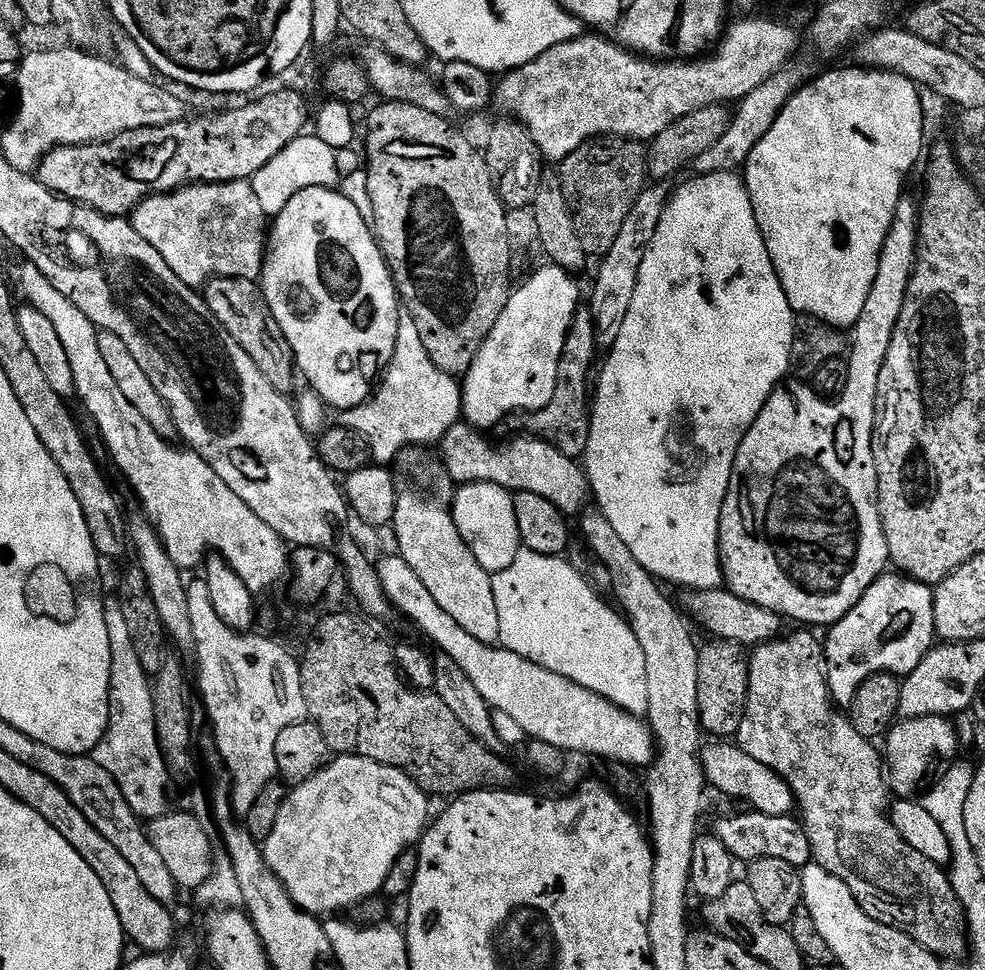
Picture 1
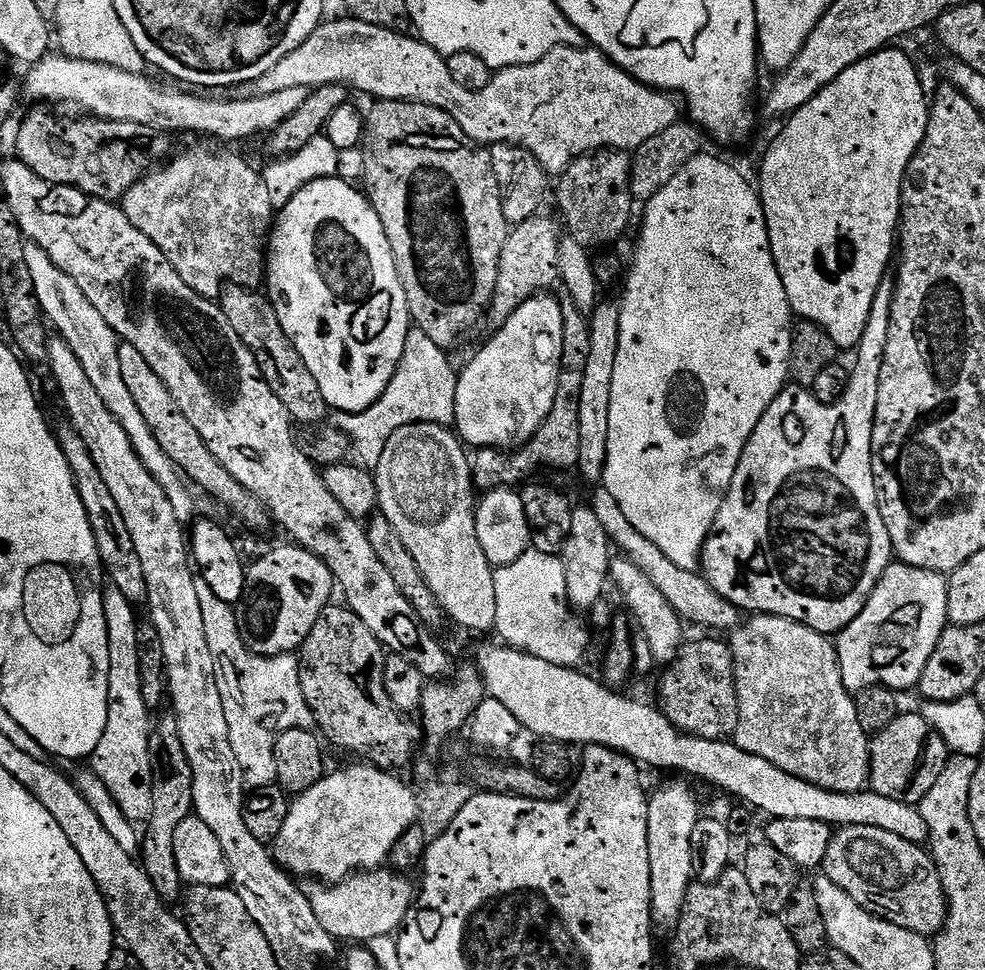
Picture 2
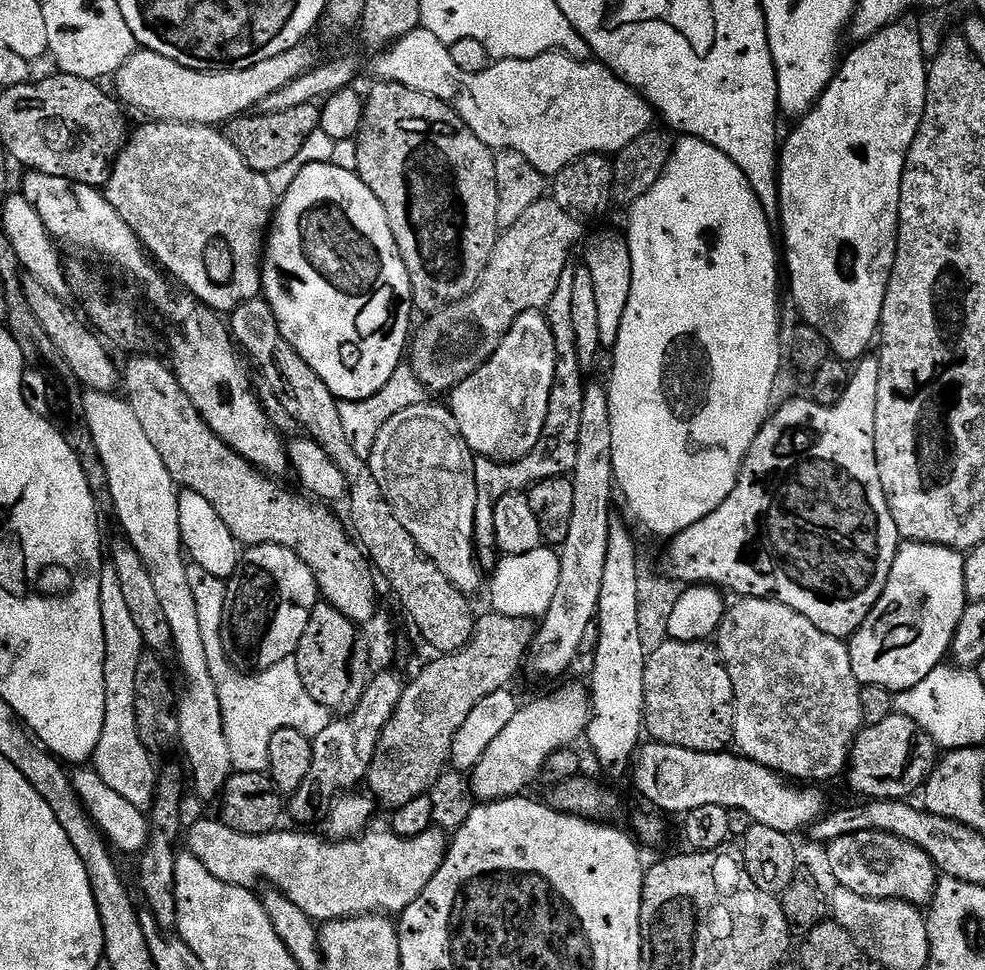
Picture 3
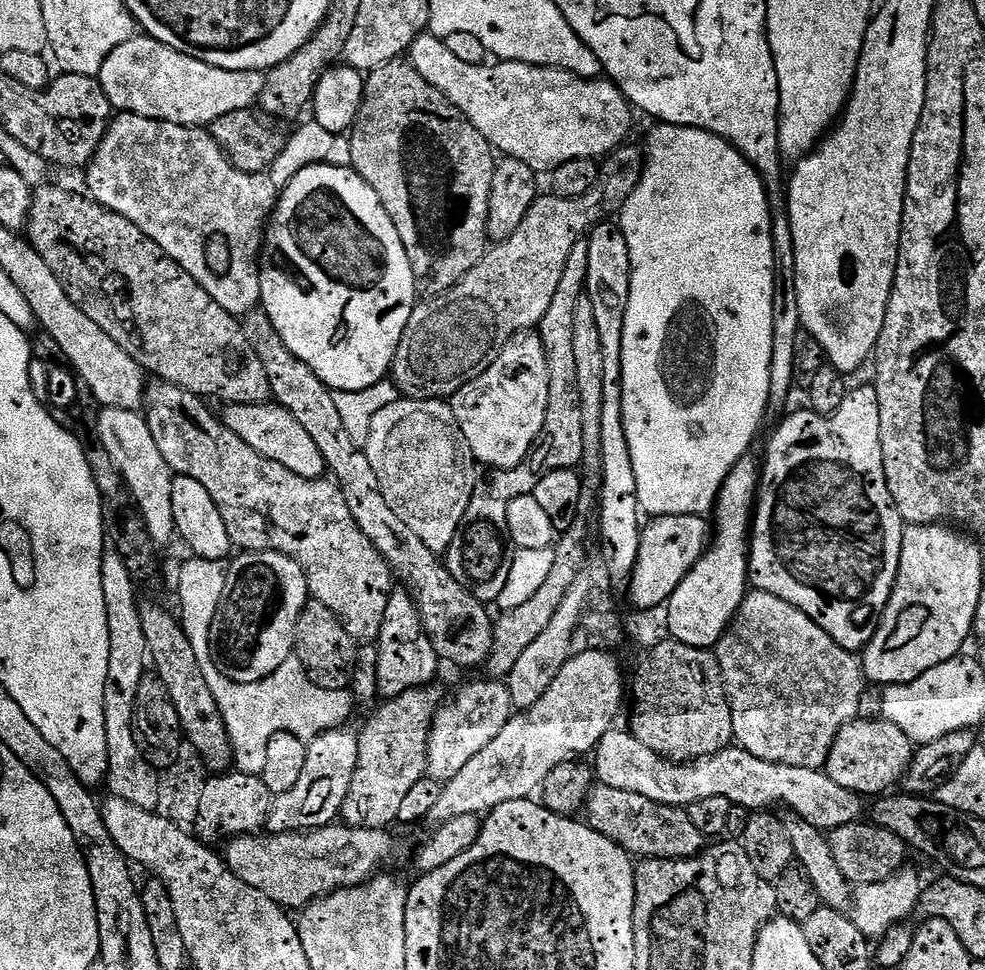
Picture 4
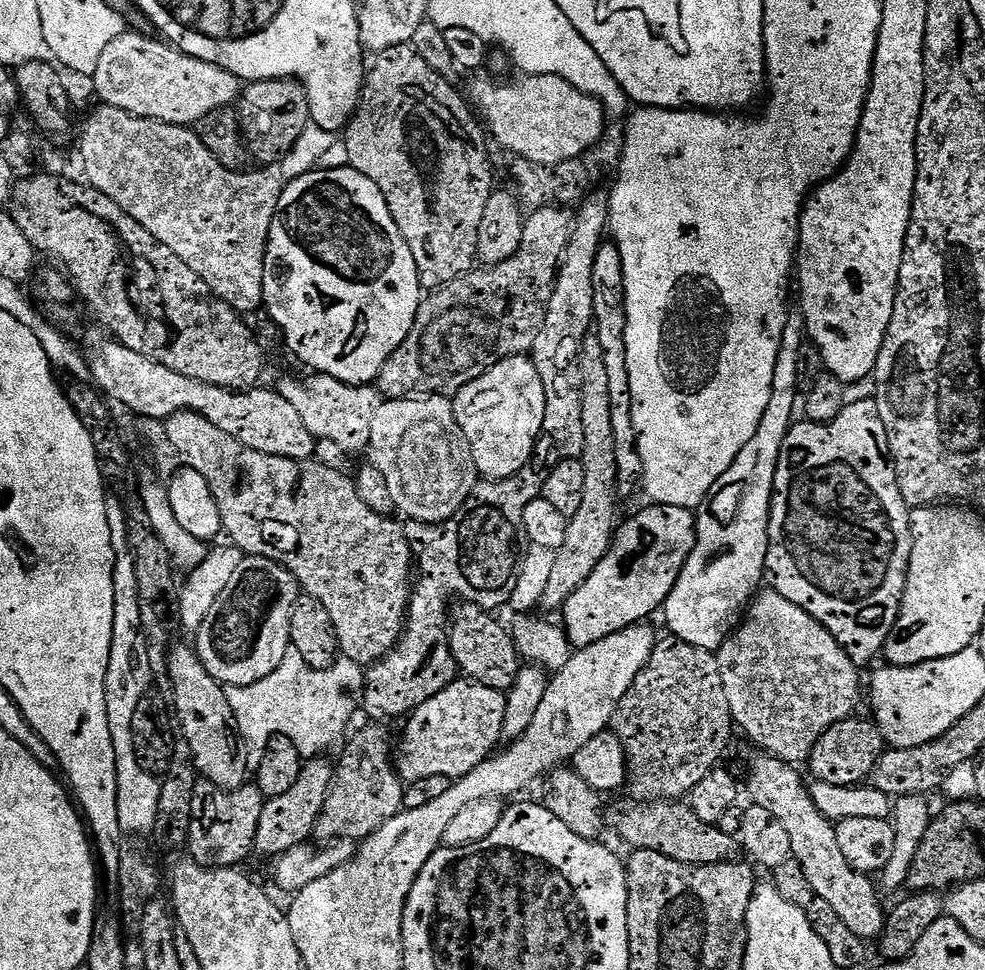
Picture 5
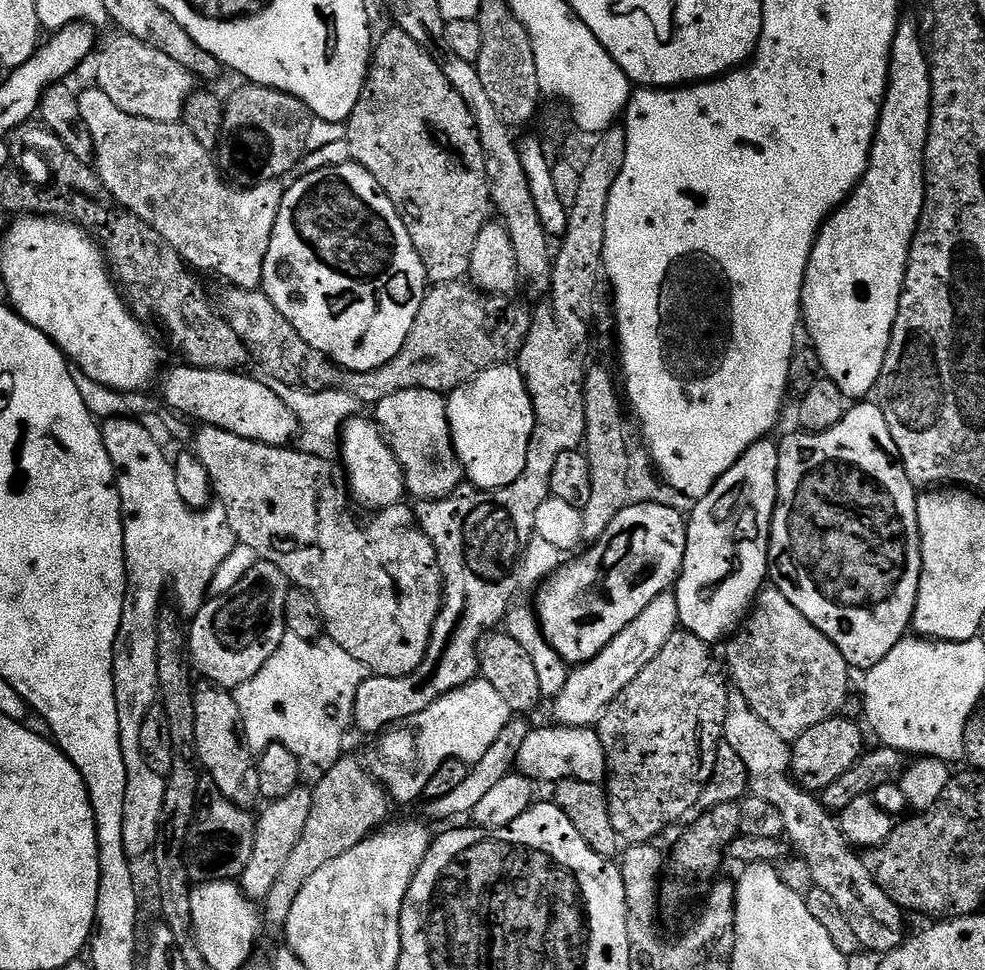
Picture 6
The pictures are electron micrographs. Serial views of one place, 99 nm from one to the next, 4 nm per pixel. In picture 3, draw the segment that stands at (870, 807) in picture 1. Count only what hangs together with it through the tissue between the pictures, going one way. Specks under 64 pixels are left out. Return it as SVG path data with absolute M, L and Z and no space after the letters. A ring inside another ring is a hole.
M756 596L741 597L736 604L729 605L724 613L716 635L716 647L730 674L731 685L734 686L734 734L732 735L735 747L741 755L747 756L749 760L766 766L772 772L779 772L785 778L796 778L792 776L840 776L845 775L848 766L848 755L852 753L852 744L856 741L856 735L864 724L862 718L862 706L860 705L861 685L854 678L853 662L847 643L837 636L828 635L818 630L808 618L791 610L784 603L773 599L758 599ZM864 831L836 839L827 847L828 868L839 887L875 900L905 900L928 906L938 879L938 869L920 847L897 836Z

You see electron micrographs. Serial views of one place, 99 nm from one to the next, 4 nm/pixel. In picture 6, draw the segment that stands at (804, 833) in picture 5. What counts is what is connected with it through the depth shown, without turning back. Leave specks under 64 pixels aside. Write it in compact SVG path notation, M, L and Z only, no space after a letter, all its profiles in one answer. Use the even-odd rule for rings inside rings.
M735 690L729 691L728 709L722 728L723 743L732 746L746 766L748 792L770 802L770 806L782 814L784 836L810 866L815 887L826 890L826 894L838 902L838 910L846 914L846 922L850 922L854 929L861 949L869 948L872 952L887 954L904 943L905 913L884 893L882 886L878 886L857 849L844 837L837 817L813 793L792 779L792 750L789 741L784 740L782 734L777 734L767 722L762 722L743 694Z

